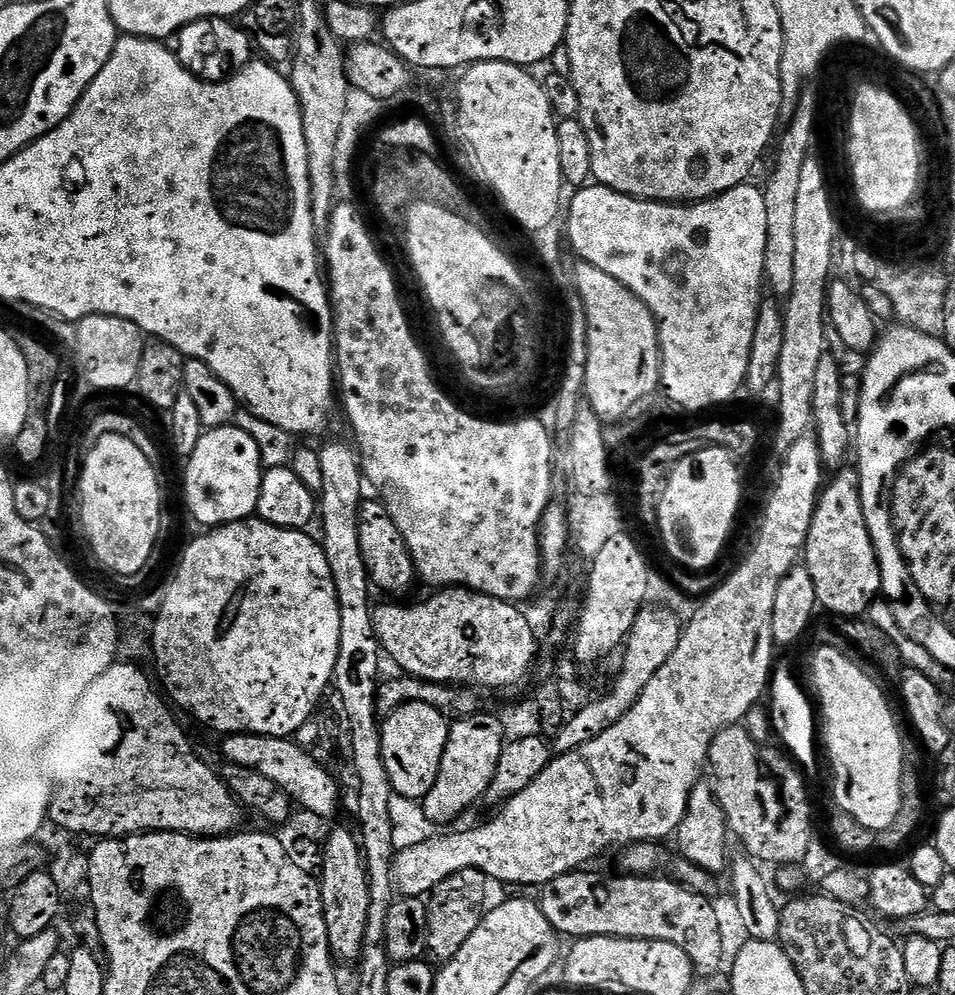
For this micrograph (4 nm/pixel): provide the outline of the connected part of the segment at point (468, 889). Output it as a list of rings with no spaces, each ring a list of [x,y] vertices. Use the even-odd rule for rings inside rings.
[[[458,870],[458,874],[450,874],[450,878],[446,878],[446,882],[438,882],[438,886],[426,900],[428,905],[427,955],[433,961],[447,962],[452,960],[454,954],[458,954],[458,950],[462,950],[462,946],[466,946],[466,938],[470,938],[470,934],[474,934],[474,930],[478,930],[486,911],[484,899],[488,896],[488,887],[490,887],[490,881],[486,874],[482,874],[482,870]]]

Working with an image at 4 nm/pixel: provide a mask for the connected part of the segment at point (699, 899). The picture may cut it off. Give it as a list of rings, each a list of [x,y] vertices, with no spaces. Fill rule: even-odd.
[[[592,870],[567,872],[550,883],[543,885],[543,892],[538,901],[542,914],[546,914],[546,922],[554,926],[554,930],[564,938],[581,938],[587,936],[614,936],[618,939],[648,939],[658,942],[673,943],[686,952],[695,971],[702,977],[712,976],[720,968],[724,960],[724,936],[720,933],[720,916],[716,913],[713,901],[706,896],[699,896],[676,883],[671,878],[655,876],[603,876]]]

